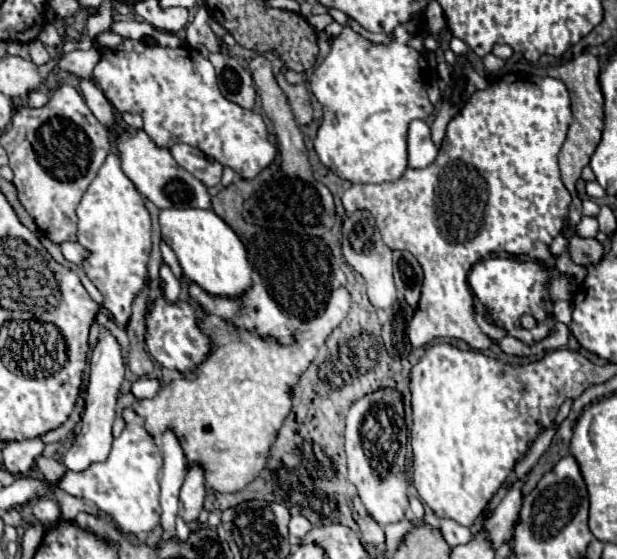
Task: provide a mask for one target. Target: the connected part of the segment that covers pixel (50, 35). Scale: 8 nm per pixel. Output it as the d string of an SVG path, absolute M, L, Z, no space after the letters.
M50 24L40 32L38 40L40 40L42 44L50 44L50 46L56 46L56 48L60 48L60 46L62 46L62 38L60 38L60 34L58 34L58 32L56 32L56 28L54 28L54 26L50 26Z

